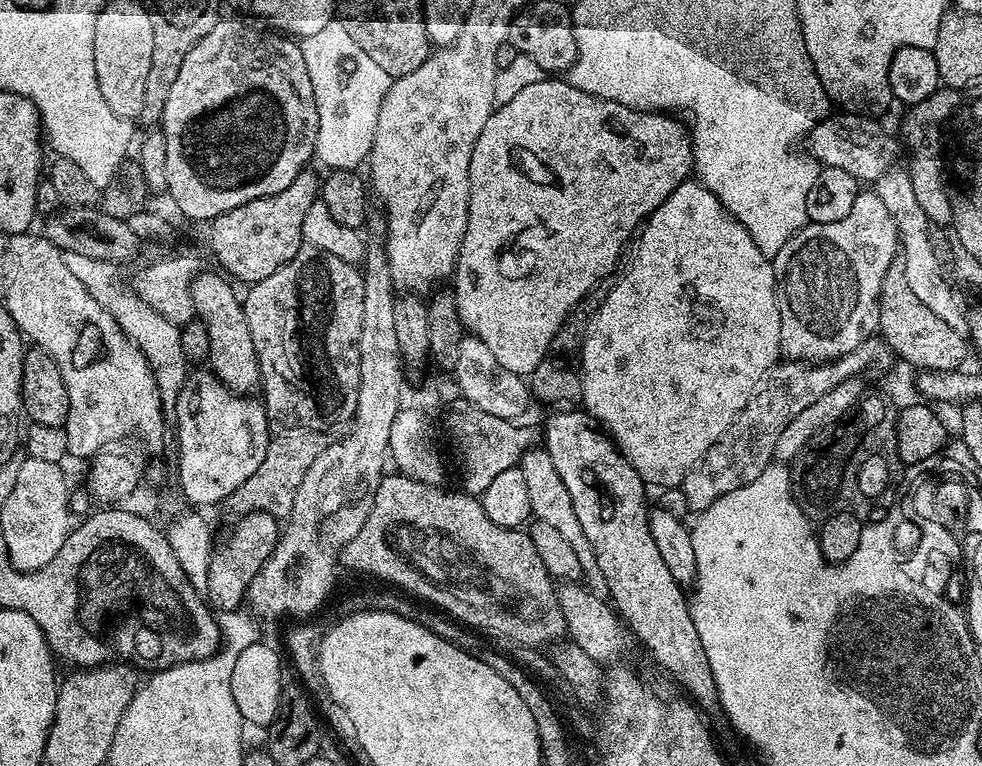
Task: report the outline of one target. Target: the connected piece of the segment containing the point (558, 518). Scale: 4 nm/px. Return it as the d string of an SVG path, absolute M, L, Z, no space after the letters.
M537 446L524 453L518 467L522 470L522 478L526 478L526 487L530 493L532 515L547 525L553 525L570 542L574 553L578 556L587 587L600 594L605 591L602 570L598 570L598 562L590 542L586 542L586 534L582 534L582 525L578 522L578 514L574 514L574 502L570 502L570 494L566 494L566 486L562 486L562 478L558 478L558 470L554 470L554 462L550 462L548 452Z

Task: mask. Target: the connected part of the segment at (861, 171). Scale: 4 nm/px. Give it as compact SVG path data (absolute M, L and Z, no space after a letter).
M830 114L808 135L809 153L823 167L840 169L864 184L872 184L889 171L901 153L899 139L888 134L876 121L860 114Z

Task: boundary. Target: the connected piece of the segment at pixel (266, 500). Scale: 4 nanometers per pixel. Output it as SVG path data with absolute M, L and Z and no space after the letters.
M304 429L280 432L271 437L270 443L256 472L236 488L224 501L234 516L246 513L264 512L277 518L286 518L293 508L294 494L310 470L311 463L327 448L328 442L324 432L306 431Z

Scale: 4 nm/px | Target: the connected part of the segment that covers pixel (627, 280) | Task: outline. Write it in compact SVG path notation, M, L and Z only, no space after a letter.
M692 178L677 186L674 194L670 194L670 198L662 202L662 206L650 213L639 229L635 244L636 253L633 254L624 277L609 290L605 300L599 301L588 322L584 347L578 353L578 371L584 381L582 404L588 415L596 419L597 425L602 426L603 431L612 437L612 443L628 459L630 466L638 470L645 485L657 484L660 490L680 488L688 471L704 457L710 446L714 446L714 442L718 442L718 438L722 438L736 415L748 405L772 365L781 359L780 302L776 298L776 275L771 259L764 256L758 246L754 246L754 238L746 234L744 227L722 206L722 202L718 202L714 194L710 194L710 190L706 190L704 184Z

